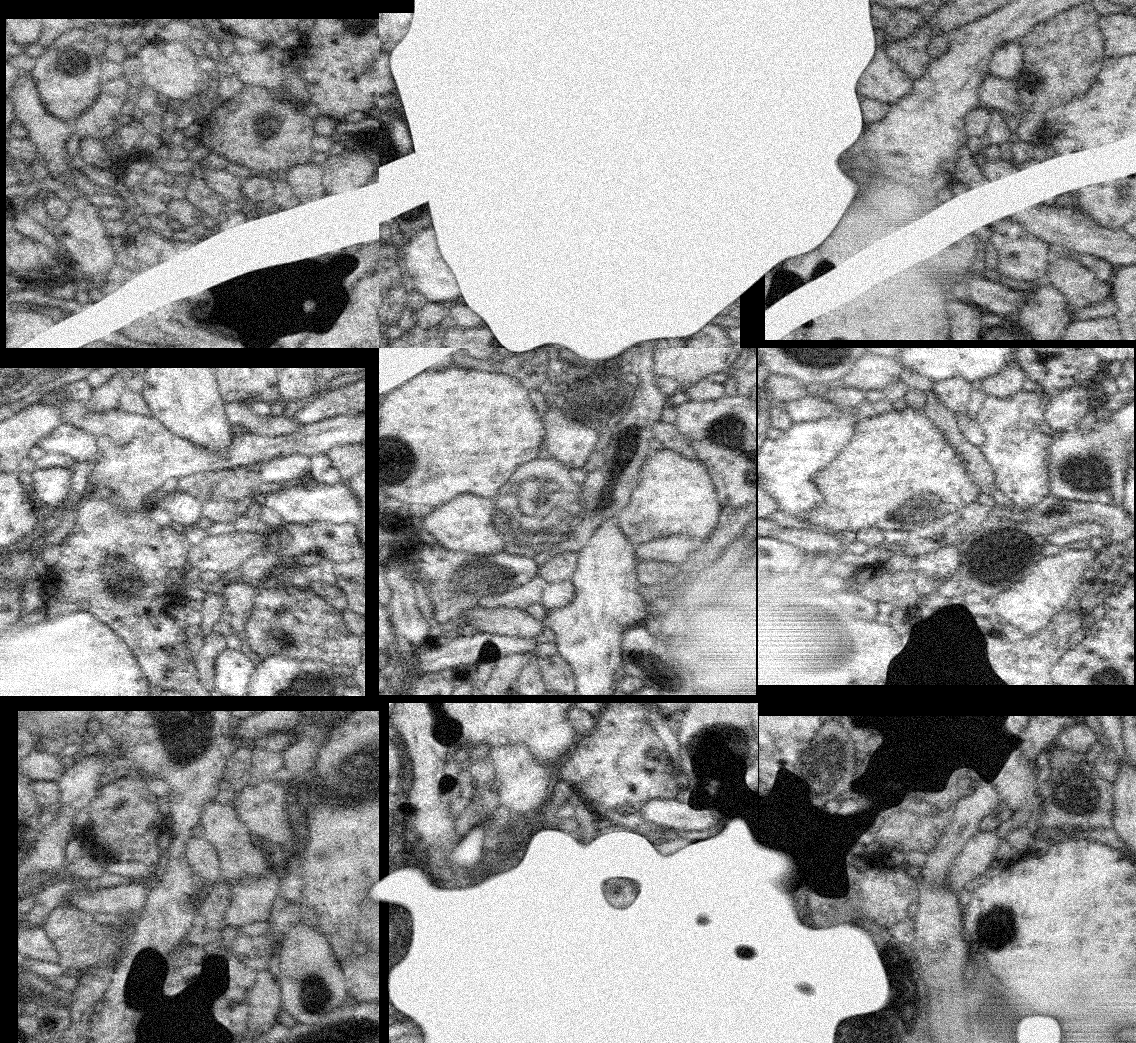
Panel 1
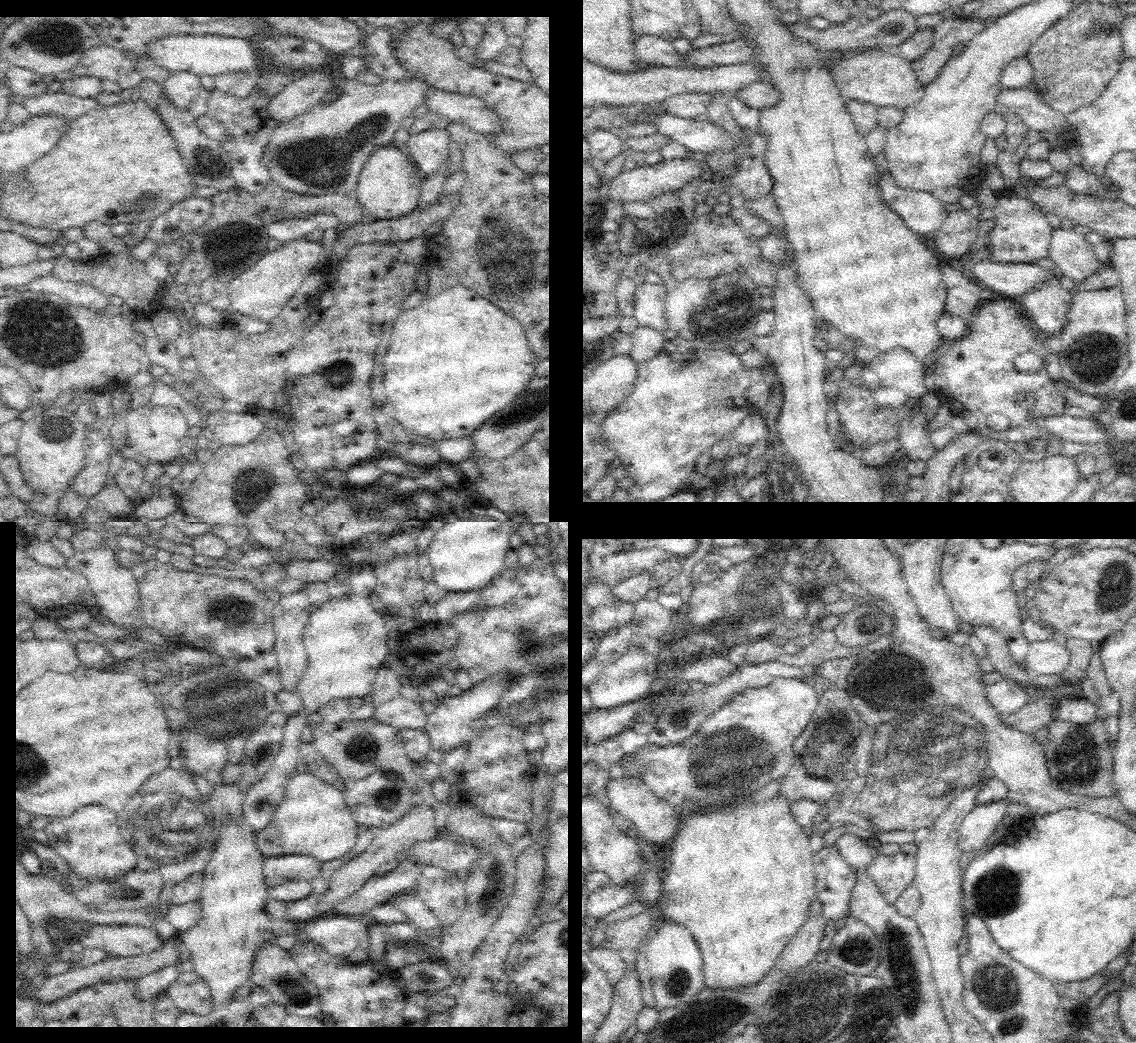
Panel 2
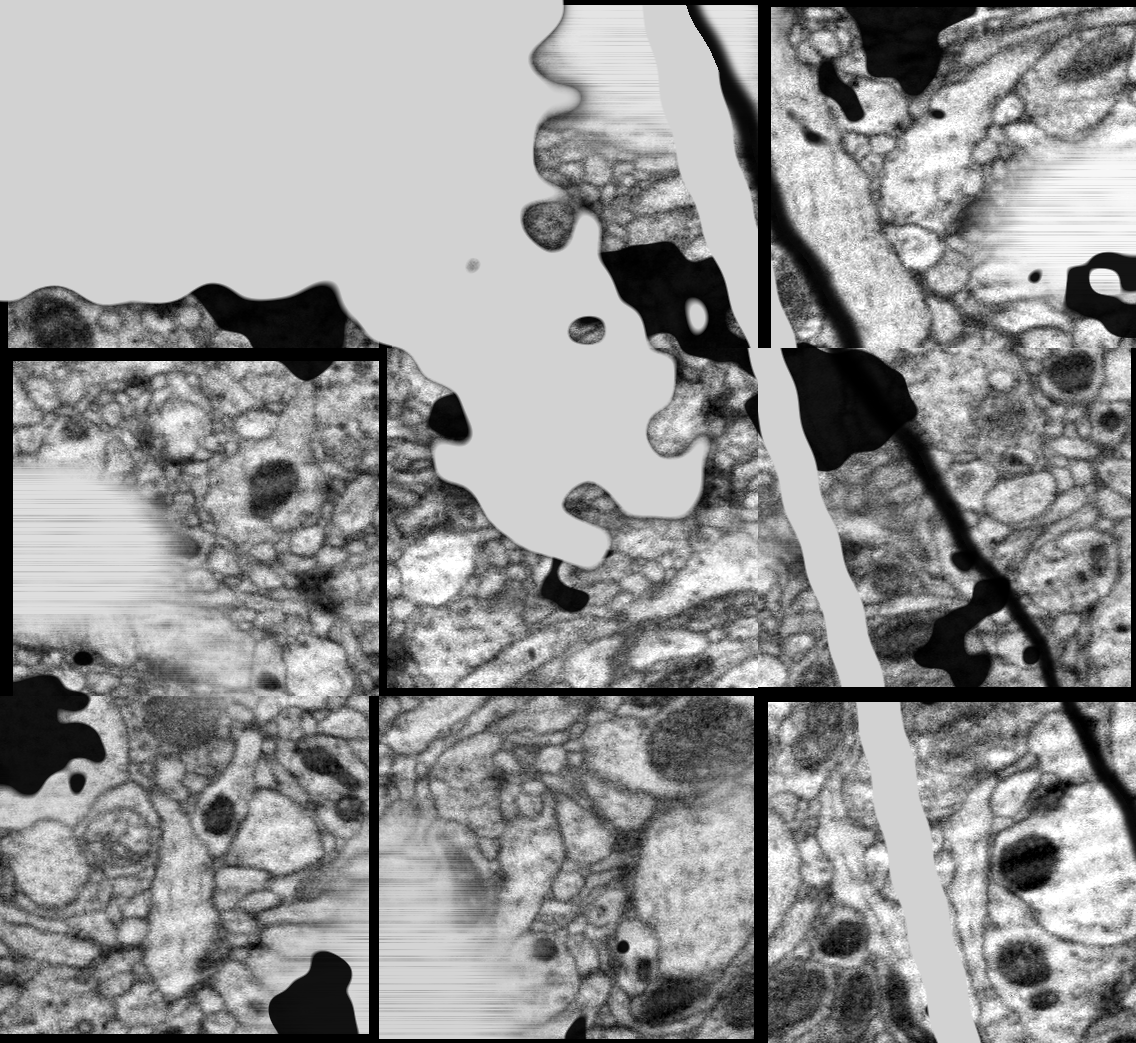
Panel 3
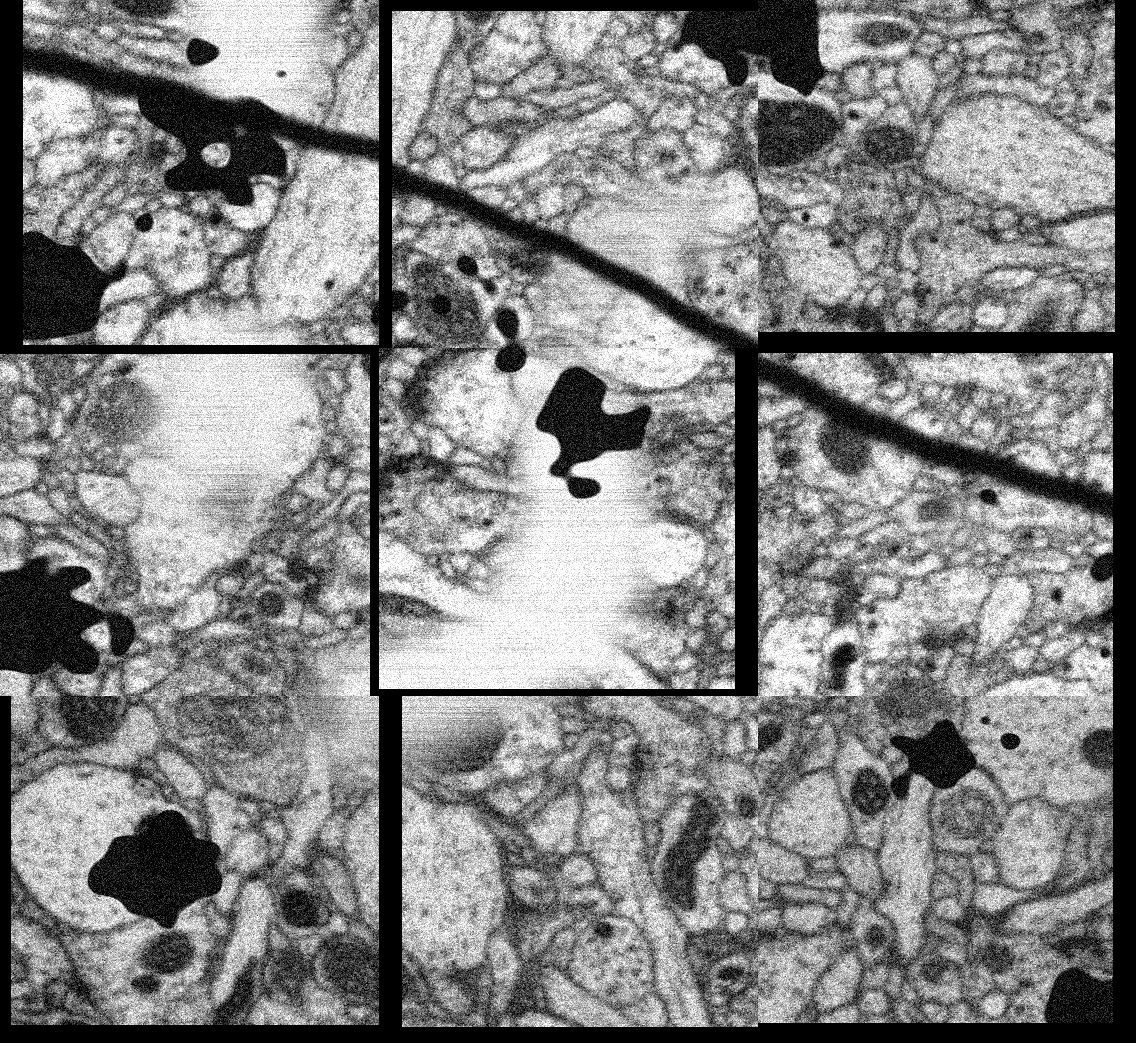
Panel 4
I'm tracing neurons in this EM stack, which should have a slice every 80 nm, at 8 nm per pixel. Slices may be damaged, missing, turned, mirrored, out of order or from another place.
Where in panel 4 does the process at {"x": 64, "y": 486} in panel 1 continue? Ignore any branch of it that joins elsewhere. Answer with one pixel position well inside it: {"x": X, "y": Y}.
{"x": 706, "y": 148}

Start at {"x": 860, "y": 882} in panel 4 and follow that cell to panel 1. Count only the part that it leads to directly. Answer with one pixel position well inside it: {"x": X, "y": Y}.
{"x": 675, "y": 550}

